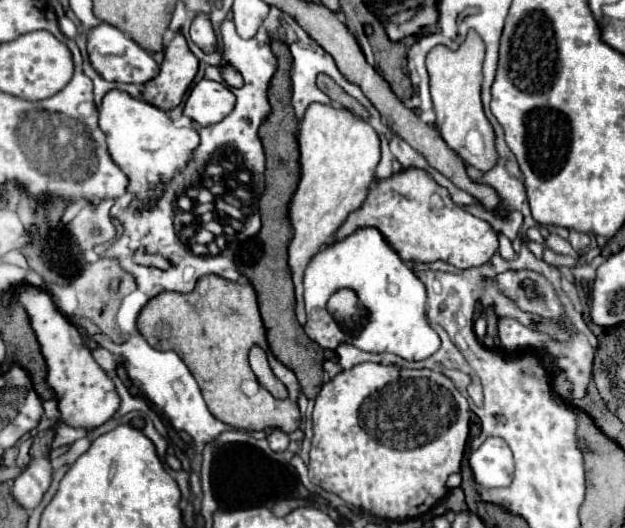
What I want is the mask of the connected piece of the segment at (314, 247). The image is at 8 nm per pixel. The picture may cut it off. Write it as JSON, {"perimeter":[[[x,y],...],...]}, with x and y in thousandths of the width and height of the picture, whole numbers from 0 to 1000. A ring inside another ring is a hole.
{"perimeter":[[[496,197],[486,216],[486,227],[480,231],[477,277],[480,277],[480,345],[461,386],[461,413],[470,432],[470,451],[461,466],[461,504],[467,511],[467,534],[474,549],[474,598],[477,598],[477,610],[486,617],[490,591],[486,591],[486,568],[483,568],[483,515],[493,504],[496,489],[528,462],[528,451],[550,424],[557,405],[573,398],[582,386],[589,371],[589,356],[598,341],[605,303],[608,303],[608,261],[586,227],[566,223],[557,208],[531,205],[522,197]]]}

